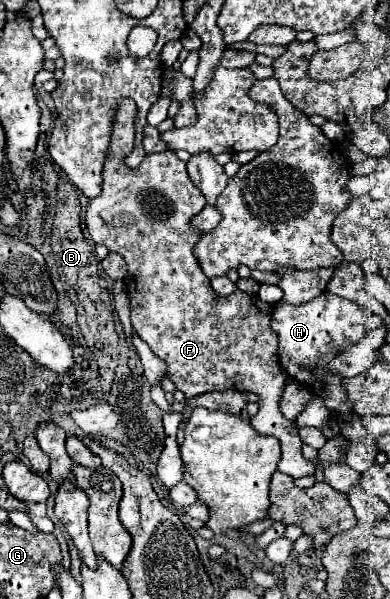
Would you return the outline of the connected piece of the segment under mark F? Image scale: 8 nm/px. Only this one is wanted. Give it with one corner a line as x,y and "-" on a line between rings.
121,100
111,154
103,170
103,190
89,202
85,212
93,242
121,254
127,262
125,286
131,302
131,324
153,354
167,364
169,378
187,398
229,388
255,392
260,408
250,423
259,434
279,440
283,450
279,472
291,478
315,474
315,464
301,454
297,424
285,420
279,410
287,374
279,364
277,334
269,324
273,306
241,290
227,298
213,292
193,254
203,234
191,226
191,218
203,210
205,196
189,180
185,162
171,150
145,156
137,168
127,168
121,160
133,150
135,110
133,100

